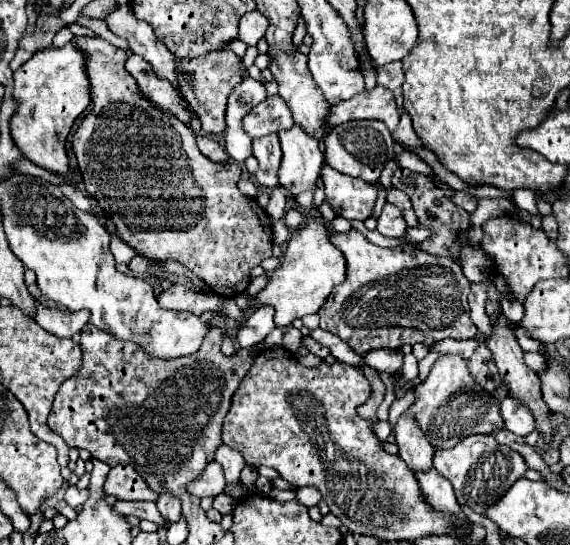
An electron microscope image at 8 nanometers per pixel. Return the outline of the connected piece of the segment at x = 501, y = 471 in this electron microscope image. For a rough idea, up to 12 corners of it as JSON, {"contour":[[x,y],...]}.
{"contour":[[493,435],[437,447],[433,467],[481,515],[527,471]]}

